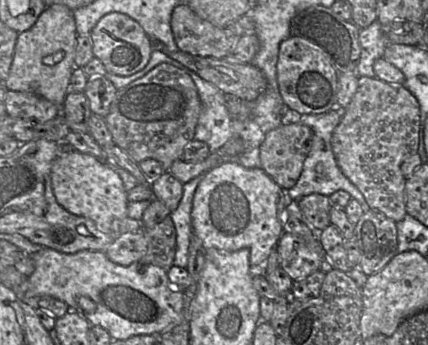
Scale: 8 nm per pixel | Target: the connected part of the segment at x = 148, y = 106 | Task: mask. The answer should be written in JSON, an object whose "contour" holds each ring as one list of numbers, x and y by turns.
{"contour":[[161,63,142,78,119,89,104,120,114,143,135,162,155,159,160,162,164,171,169,171,173,162,181,159,186,144,194,139,201,109,198,90,192,78,185,71,169,63]]}

